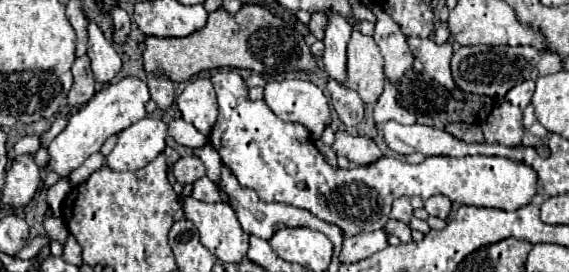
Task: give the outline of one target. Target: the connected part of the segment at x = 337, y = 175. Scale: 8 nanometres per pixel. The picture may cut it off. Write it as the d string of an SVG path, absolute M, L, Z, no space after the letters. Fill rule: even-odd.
M222 70L212 76L212 84L218 96L218 120L210 132L210 144L218 150L222 164L230 168L230 172L238 178L240 186L252 188L258 192L262 202L282 202L290 204L302 210L312 212L316 218L330 222L342 230L344 238L350 238L354 234L366 234L376 232L386 226L390 220L392 202L400 196L420 196L422 200L428 200L430 196L442 194L450 198L452 202L460 204L472 204L472 206L486 206L486 208L500 208L500 210L518 210L522 206L528 206L532 198L538 192L538 172L518 160L510 160L504 156L462 156L462 158L450 158L450 156L428 156L422 164L408 164L400 162L396 158L378 158L376 162L368 166L354 166L354 168L334 168L330 166L324 156L316 150L312 142L312 134L306 130L306 126L298 122L284 122L264 104L264 100L250 102L246 98L248 88L242 82L242 76L238 76L232 70Z

